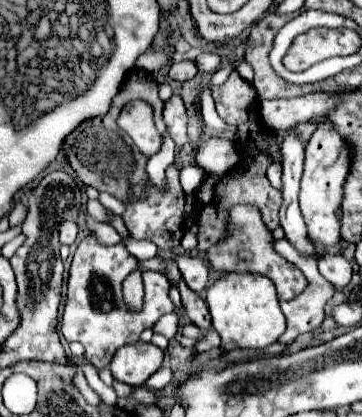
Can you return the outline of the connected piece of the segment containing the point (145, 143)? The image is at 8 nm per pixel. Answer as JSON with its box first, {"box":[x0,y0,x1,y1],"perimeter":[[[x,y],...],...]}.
{"box":[117,99,161,157],"perimeter":[[[141,99],[129,101],[119,119],[117,125],[133,139],[133,143],[141,149],[143,155],[151,157],[161,149],[161,137],[155,129],[153,121],[153,107]]]}

